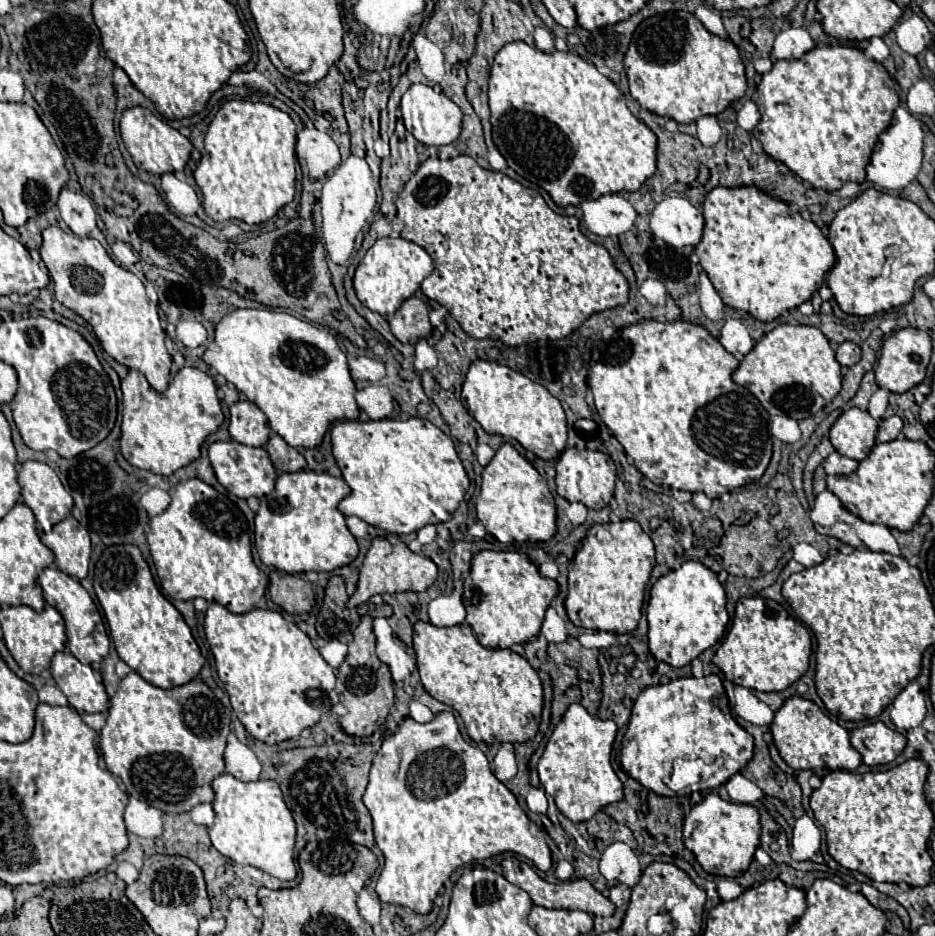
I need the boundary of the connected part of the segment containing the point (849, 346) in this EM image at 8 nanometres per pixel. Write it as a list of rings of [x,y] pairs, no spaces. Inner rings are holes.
[[[844,341],[844,343],[840,343],[836,347],[836,359],[844,367],[852,367],[854,363],[858,363],[860,355],[862,355],[860,347],[856,343],[852,343],[852,341]]]

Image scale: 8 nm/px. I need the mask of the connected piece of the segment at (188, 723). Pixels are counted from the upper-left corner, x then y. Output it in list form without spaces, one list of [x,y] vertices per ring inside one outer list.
[[[130,671],[122,681],[116,695],[110,699],[108,719],[100,731],[104,763],[112,775],[122,779],[126,793],[154,805],[162,813],[186,813],[194,805],[212,803],[212,779],[224,771],[224,747],[226,737],[230,733],[230,717],[224,711],[224,705],[216,699],[210,687],[192,679],[186,685],[160,689],[148,681],[144,681],[136,671]]]

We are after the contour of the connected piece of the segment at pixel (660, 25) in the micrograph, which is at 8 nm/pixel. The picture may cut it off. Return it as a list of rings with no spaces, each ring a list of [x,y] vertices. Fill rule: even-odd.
[[[670,11],[644,19],[632,35],[630,49],[624,57],[624,69],[628,75],[632,97],[644,109],[678,123],[692,123],[702,115],[718,115],[732,101],[740,99],[746,93],[744,63],[738,55],[736,45],[730,39],[708,33],[708,29],[692,13],[686,11]]]

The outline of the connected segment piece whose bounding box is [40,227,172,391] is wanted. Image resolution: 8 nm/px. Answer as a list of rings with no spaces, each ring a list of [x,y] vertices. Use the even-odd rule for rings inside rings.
[[[60,227],[44,229],[42,237],[44,237],[44,243],[40,247],[40,255],[42,255],[42,261],[46,263],[50,277],[54,281],[56,299],[64,307],[76,311],[80,317],[84,317],[94,327],[94,333],[100,339],[100,343],[108,355],[112,355],[118,363],[126,365],[128,369],[136,369],[136,371],[144,373],[148,383],[156,391],[166,391],[168,381],[170,381],[172,357],[168,355],[166,345],[164,345],[166,333],[164,333],[160,319],[158,319],[158,305],[150,301],[142,281],[134,273],[130,273],[128,269],[116,265],[110,259],[110,255],[106,253],[106,249],[100,245],[98,239],[70,235],[70,233],[64,233]]]

